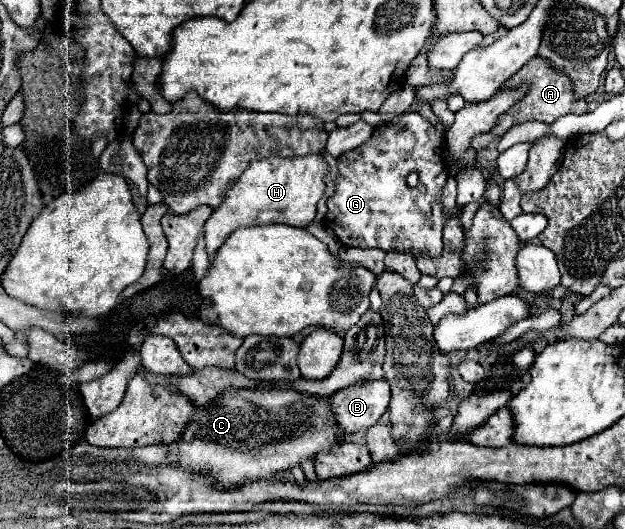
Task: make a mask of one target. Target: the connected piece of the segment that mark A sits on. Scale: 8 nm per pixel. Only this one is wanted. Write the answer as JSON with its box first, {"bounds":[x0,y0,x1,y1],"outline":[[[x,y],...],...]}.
{"bounds":[502,57,588,123],"outline":[[[540,57],[530,59],[502,89],[512,87],[512,85],[520,85],[520,83],[528,83],[528,85],[530,85],[530,91],[528,91],[516,105],[512,105],[512,109],[508,111],[508,115],[520,119],[520,123],[522,123],[522,121],[554,123],[560,115],[568,115],[568,113],[578,113],[578,115],[582,115],[582,113],[588,111],[584,99],[574,99],[574,91],[572,91],[570,79],[568,79],[564,73],[552,69],[552,67],[548,65],[548,61],[544,61],[544,59],[540,59]]]}

